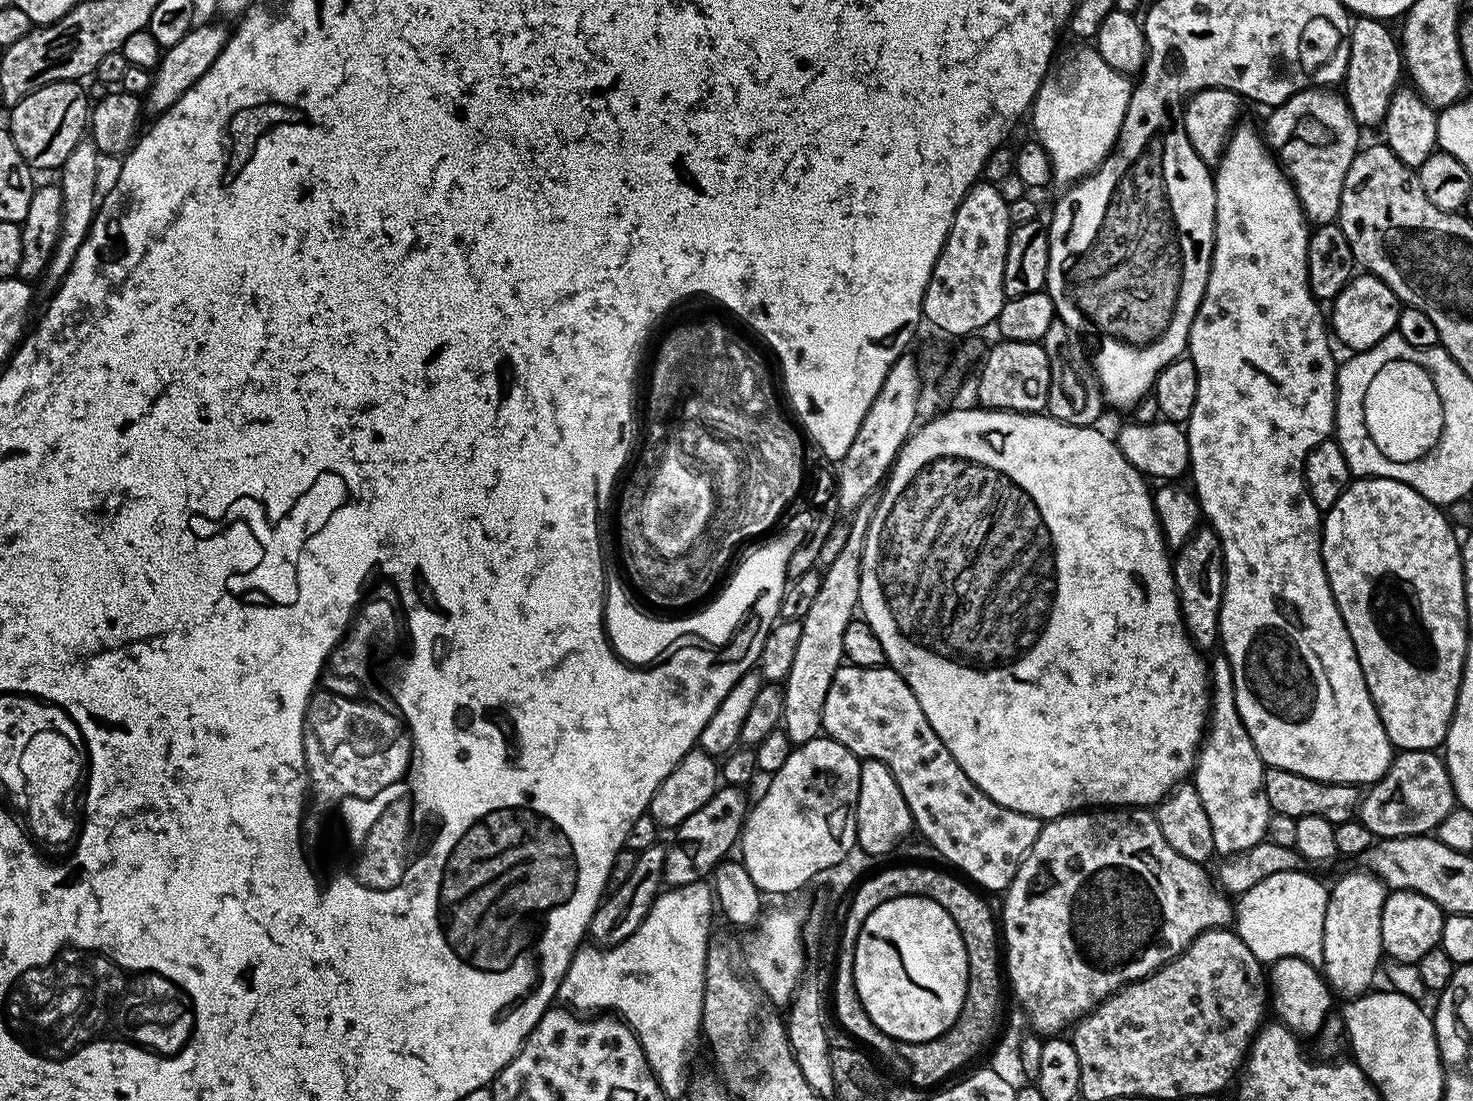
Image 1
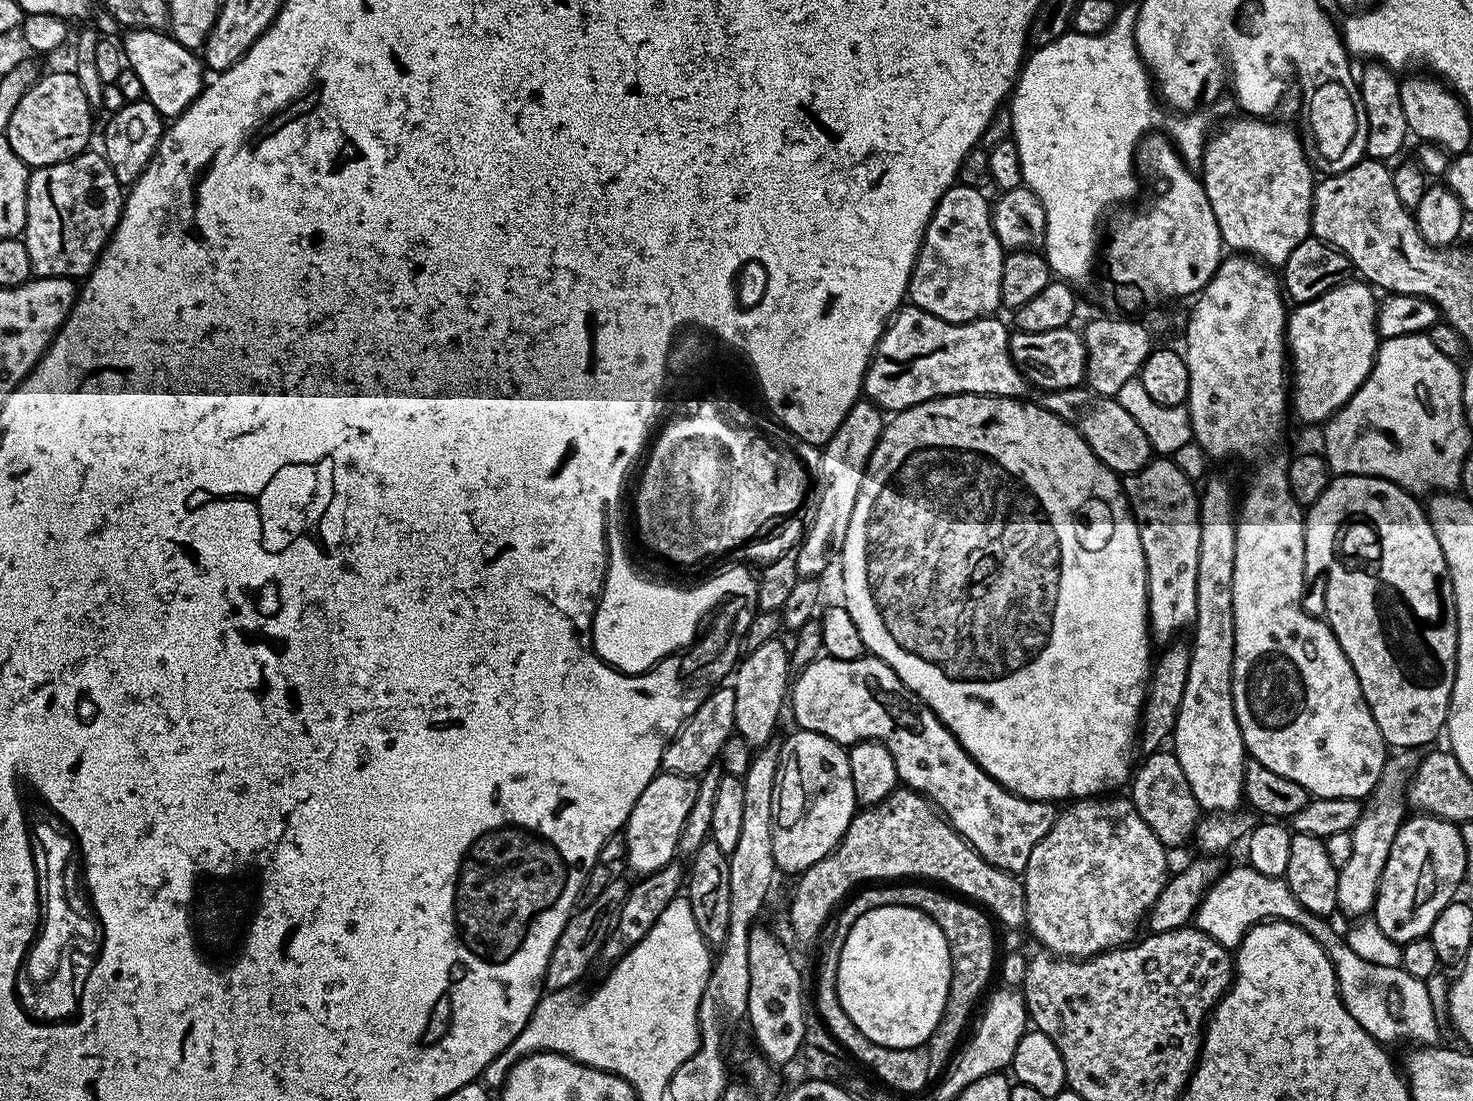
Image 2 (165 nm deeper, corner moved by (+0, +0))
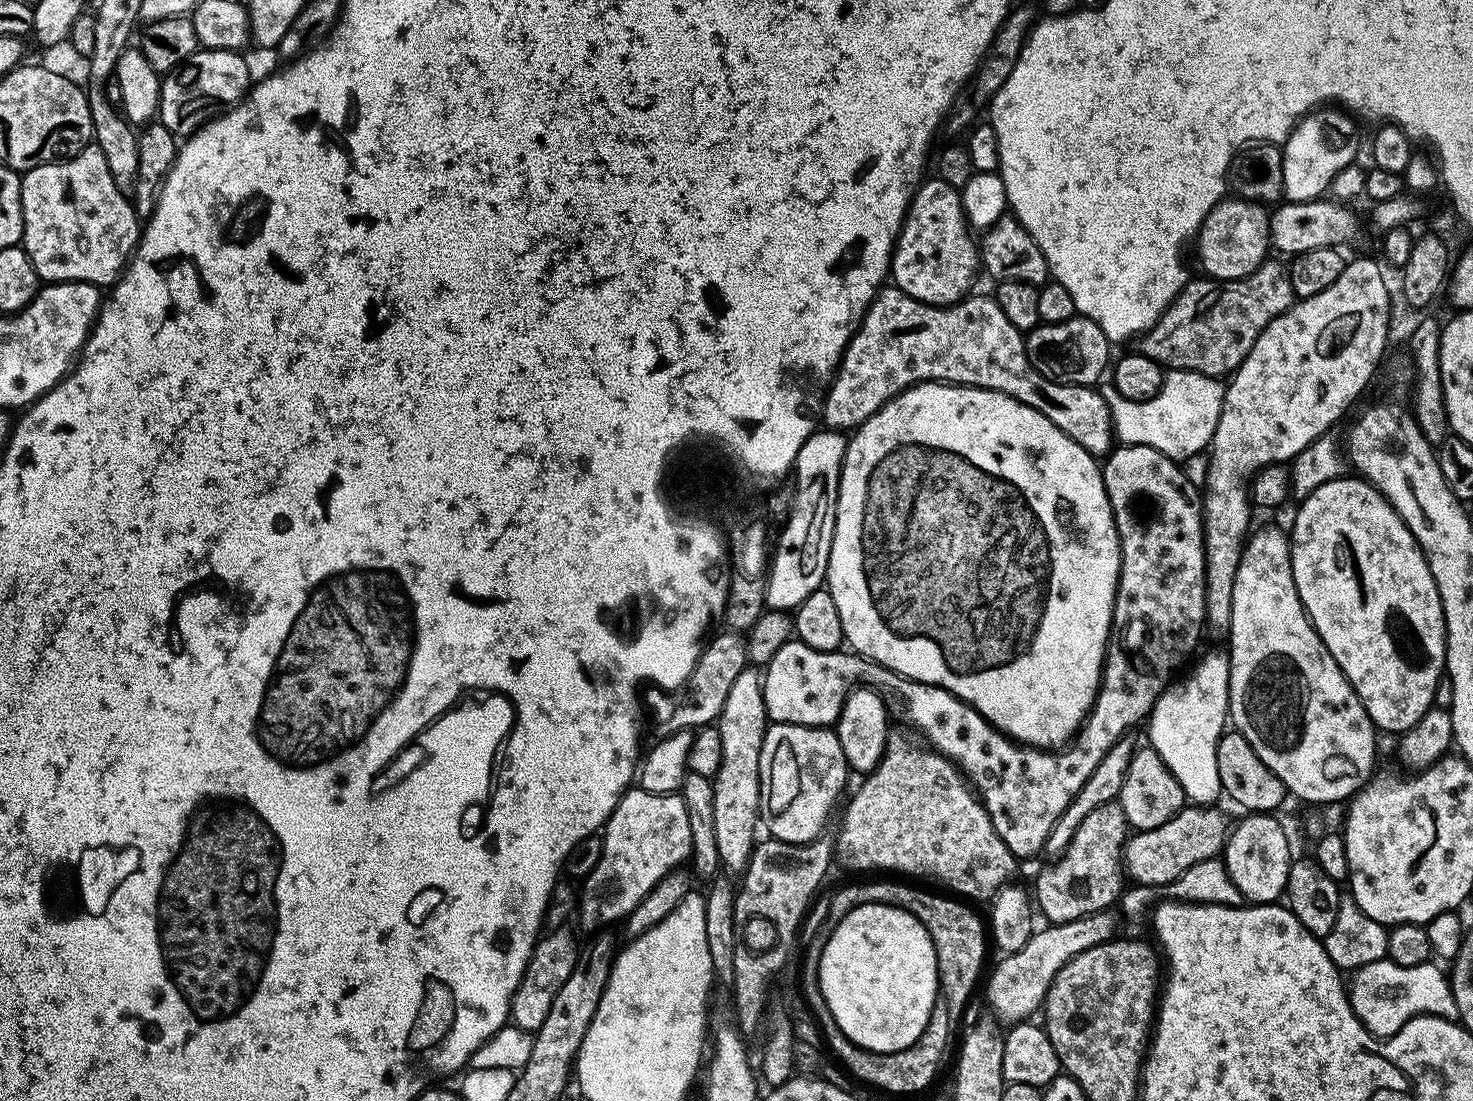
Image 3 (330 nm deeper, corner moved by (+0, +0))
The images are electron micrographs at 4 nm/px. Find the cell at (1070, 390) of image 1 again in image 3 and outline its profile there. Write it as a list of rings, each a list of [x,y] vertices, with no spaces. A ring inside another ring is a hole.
[[[1275,258],[1265,260],[1258,266],[1258,270],[1241,280],[1199,279],[1189,279],[1184,289],[1172,300],[1172,305],[1158,318],[1156,325],[1139,337],[1138,351],[1146,358],[1157,360],[1168,370],[1186,370],[1213,378],[1224,378],[1236,371],[1246,354],[1250,354],[1250,346],[1254,346],[1258,334],[1262,334],[1262,330],[1266,330],[1274,318],[1292,307],[1297,297],[1294,286],[1290,286],[1288,264],[1279,264]]]

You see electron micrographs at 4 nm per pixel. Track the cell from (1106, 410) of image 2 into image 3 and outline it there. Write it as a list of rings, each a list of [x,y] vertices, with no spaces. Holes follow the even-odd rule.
[[[884,286],[876,293],[876,297],[872,299],[872,305],[866,310],[864,319],[860,321],[860,327],[852,334],[852,340],[846,346],[844,357],[840,359],[840,366],[836,370],[835,376],[832,377],[832,383],[828,385],[828,391],[822,401],[822,424],[828,430],[855,430],[860,427],[862,422],[866,422],[870,417],[880,409],[888,400],[893,400],[899,392],[905,392],[911,388],[913,384],[922,384],[925,382],[943,382],[945,384],[959,384],[970,388],[989,388],[995,392],[1004,392],[1007,396],[1012,396],[1018,402],[1022,402],[1026,406],[1030,406],[1034,410],[1038,410],[1046,418],[1050,418],[1050,422],[1054,422],[1054,426],[1058,426],[1058,430],[1062,430],[1070,438],[1074,438],[1074,442],[1078,442],[1078,446],[1082,446],[1087,452],[1094,457],[1104,458],[1112,451],[1114,447],[1114,425],[1112,423],[1112,410],[1109,401],[1104,401],[1095,391],[1095,387],[1087,384],[1059,384],[1057,380],[1046,378],[1038,370],[1034,370],[1034,366],[1028,357],[1028,351],[1024,348],[1025,337],[1014,326],[1010,326],[1010,321],[1006,318],[1006,314],[1002,314],[1002,310],[998,306],[998,302],[991,295],[976,296],[969,295],[963,300],[959,300],[957,304],[941,306],[939,304],[927,304],[926,302],[918,302],[918,298],[910,298],[910,294],[906,294],[902,289],[895,286]]]

